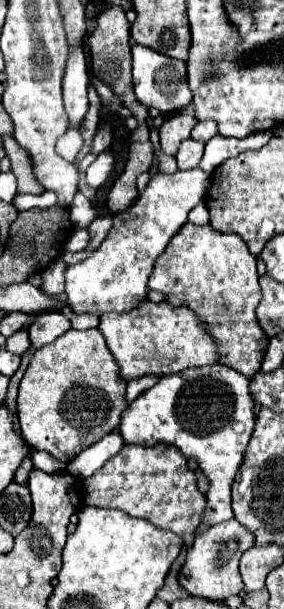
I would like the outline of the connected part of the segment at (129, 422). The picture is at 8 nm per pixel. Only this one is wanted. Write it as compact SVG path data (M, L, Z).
M214 363L206 367L190 367L174 375L160 377L160 381L142 393L122 415L120 433L124 443L156 445L168 443L178 447L186 459L196 459L210 481L206 491L208 509L204 523L216 525L234 517L232 511L232 483L244 461L250 435L254 431L254 403L248 391L248 377Z

